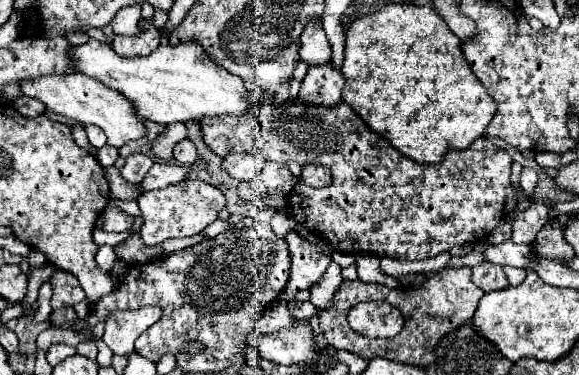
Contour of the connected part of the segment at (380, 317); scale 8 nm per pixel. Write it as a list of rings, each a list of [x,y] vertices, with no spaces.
[[[366,301],[350,309],[348,323],[356,333],[362,333],[364,337],[394,337],[400,333],[404,317],[386,301]]]

